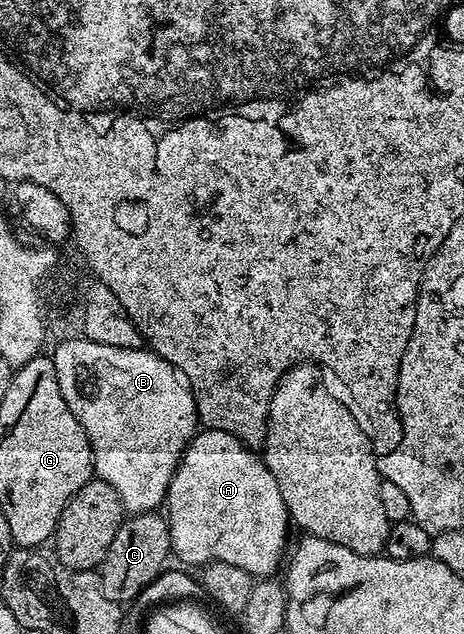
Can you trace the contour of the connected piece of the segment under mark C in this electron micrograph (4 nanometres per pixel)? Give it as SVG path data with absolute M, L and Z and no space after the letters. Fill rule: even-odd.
M145 511L143 515L131 514L123 518L116 537L112 537L112 545L108 545L106 560L100 568L104 597L119 605L131 604L163 572L167 566L166 558L171 558L171 555L170 525L161 514Z

